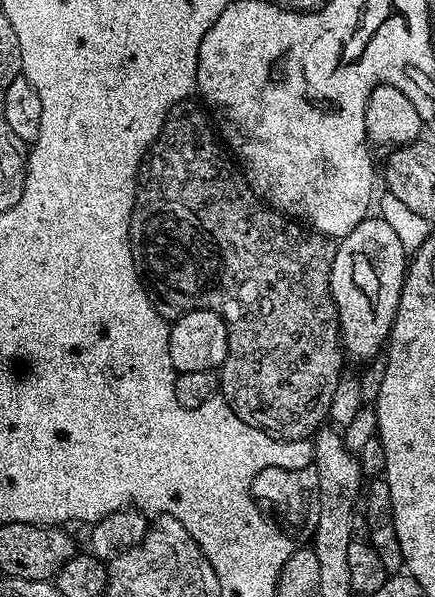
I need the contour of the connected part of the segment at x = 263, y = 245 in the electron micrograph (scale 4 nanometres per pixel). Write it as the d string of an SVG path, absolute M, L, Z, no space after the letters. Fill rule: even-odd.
M187 101L173 107L166 114L166 124L162 126L161 133L150 144L150 150L142 160L141 166L146 168L146 179L154 183L154 187L146 187L146 191L150 191L146 199L154 199L154 203L170 203L170 211L178 211L178 215L186 215L186 219L202 219L202 227L206 227L206 311L215 311L224 321L228 333L228 353L220 368L221 398L225 399L230 408L248 425L261 427L280 439L310 439L327 422L333 394L336 393L338 383L344 378L342 331L338 328L338 310L330 292L335 240L263 203L246 182L246 176L242 174L237 162L220 142L219 132L212 126L211 116L201 106L193 107L192 104L193 102Z

